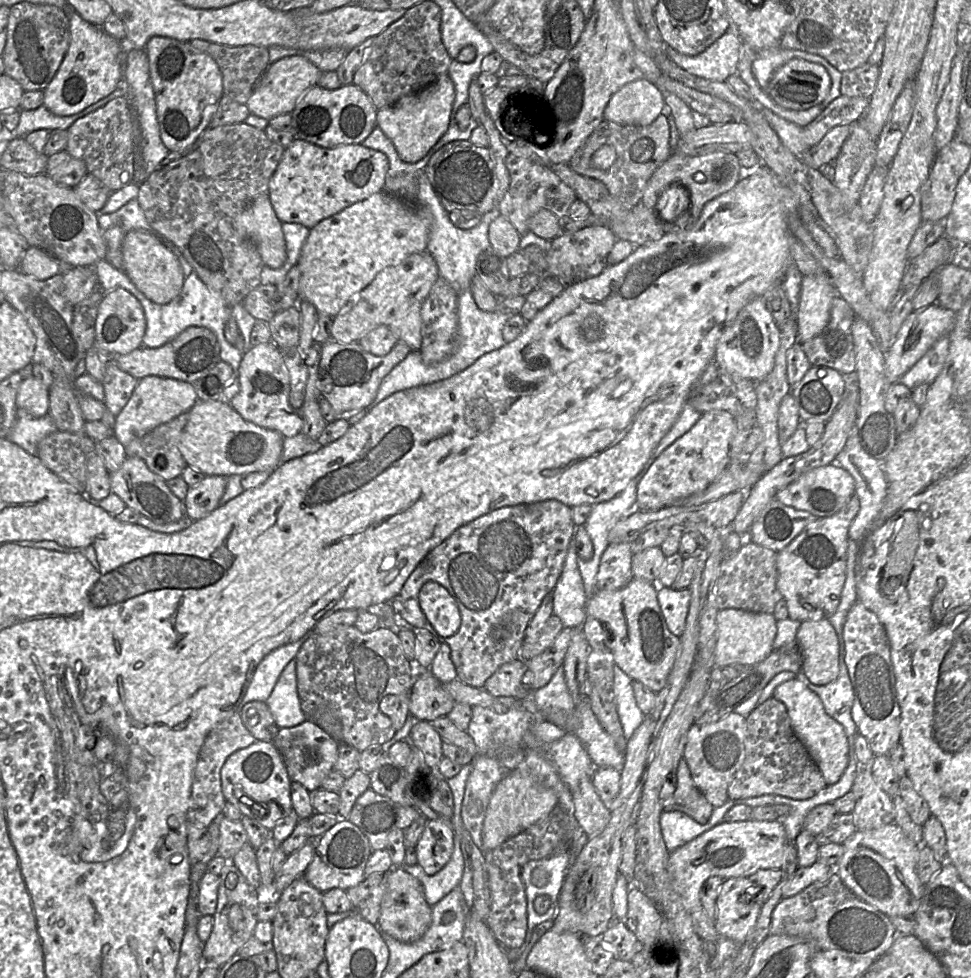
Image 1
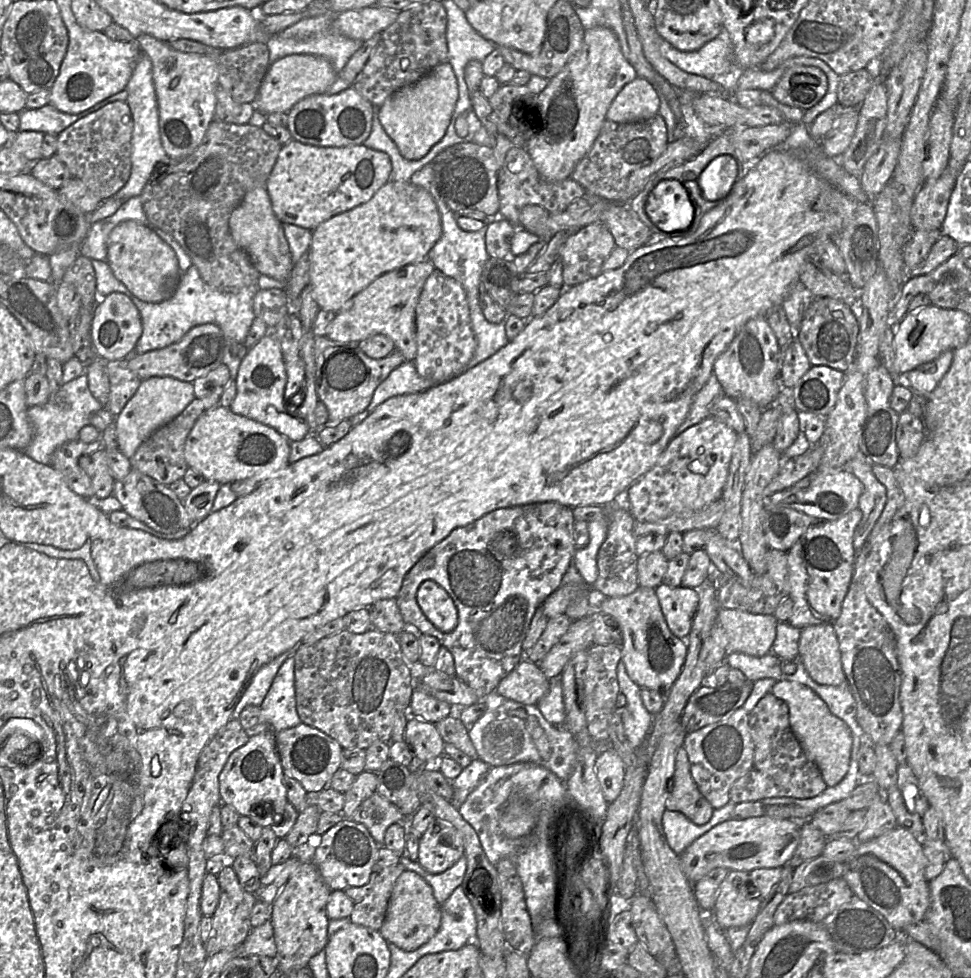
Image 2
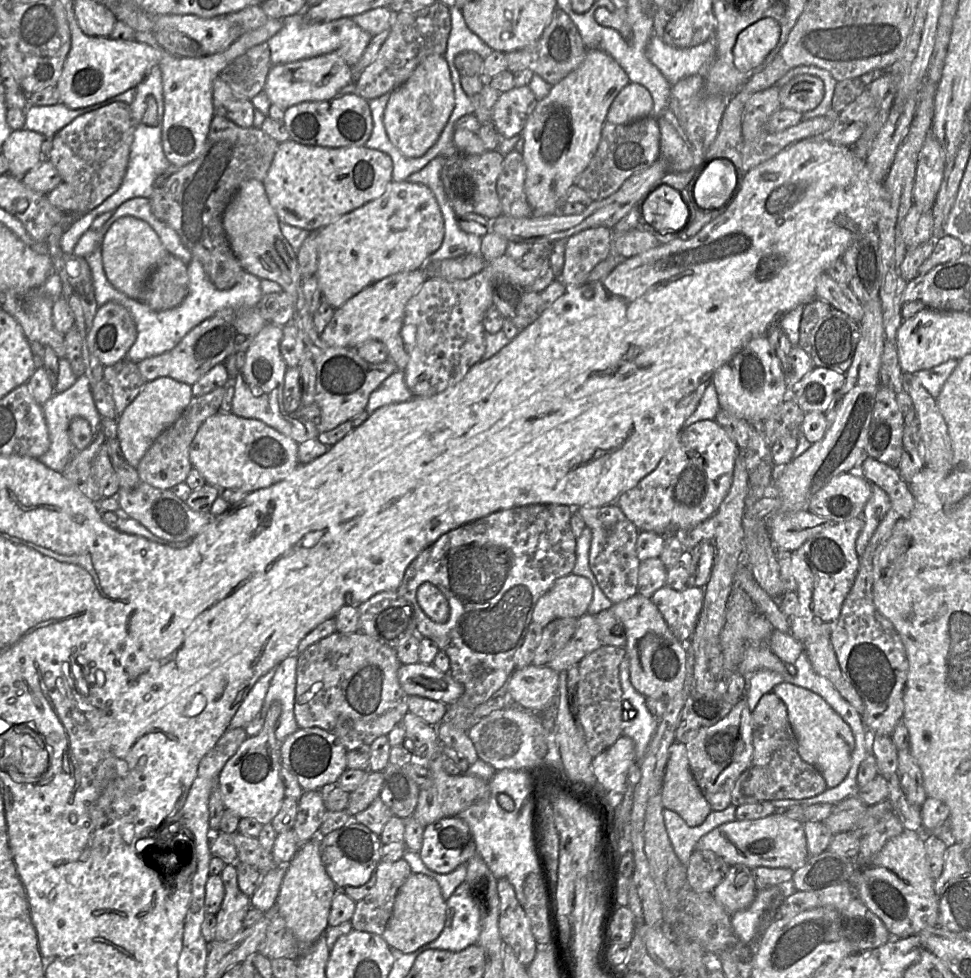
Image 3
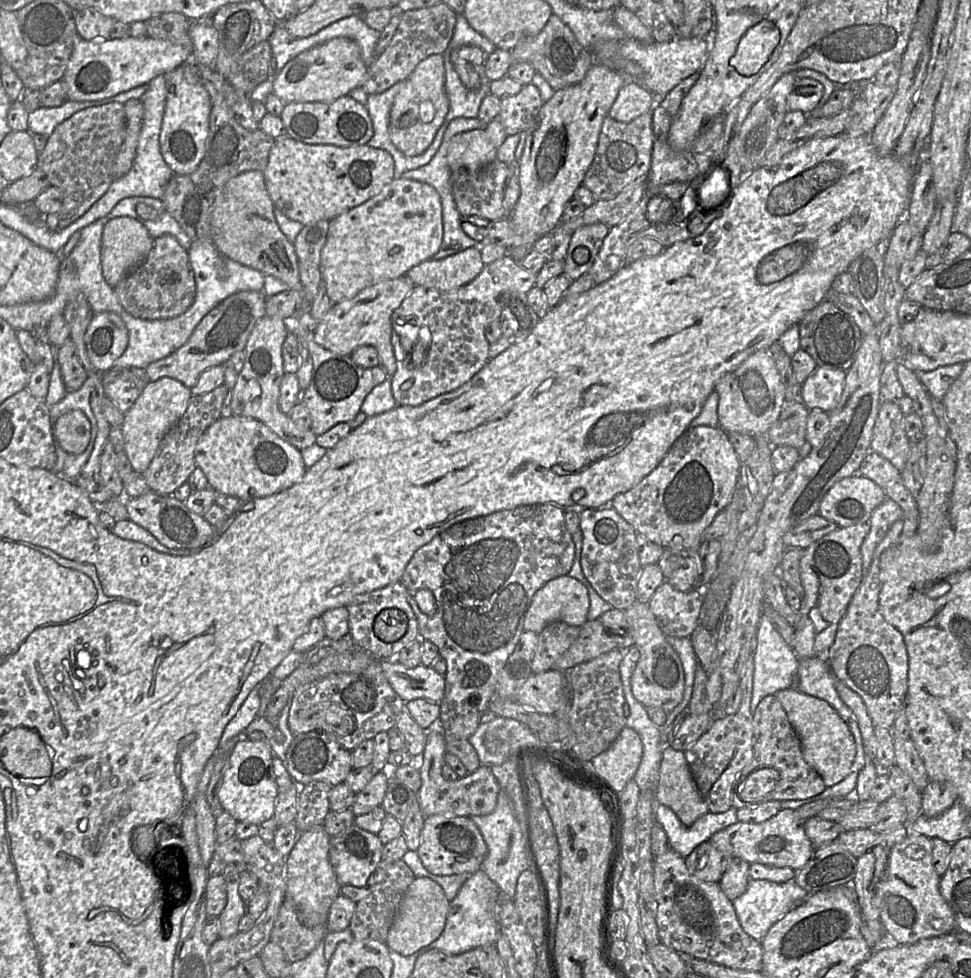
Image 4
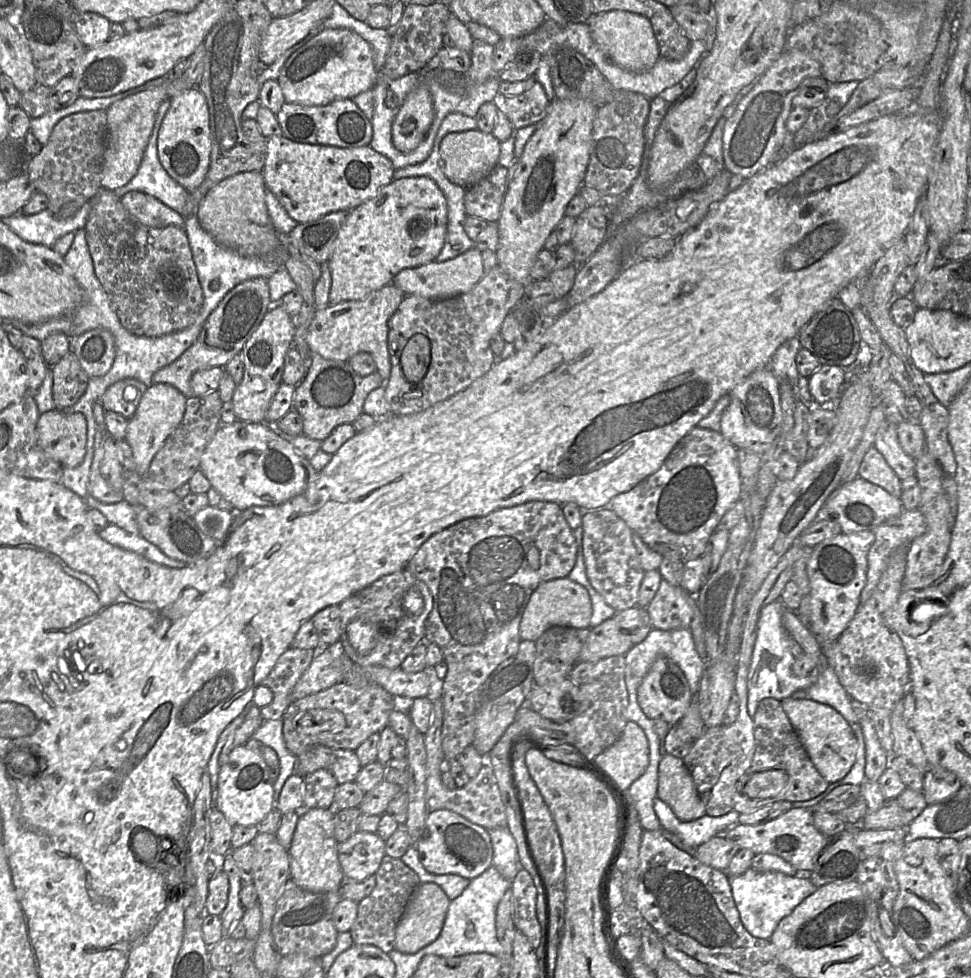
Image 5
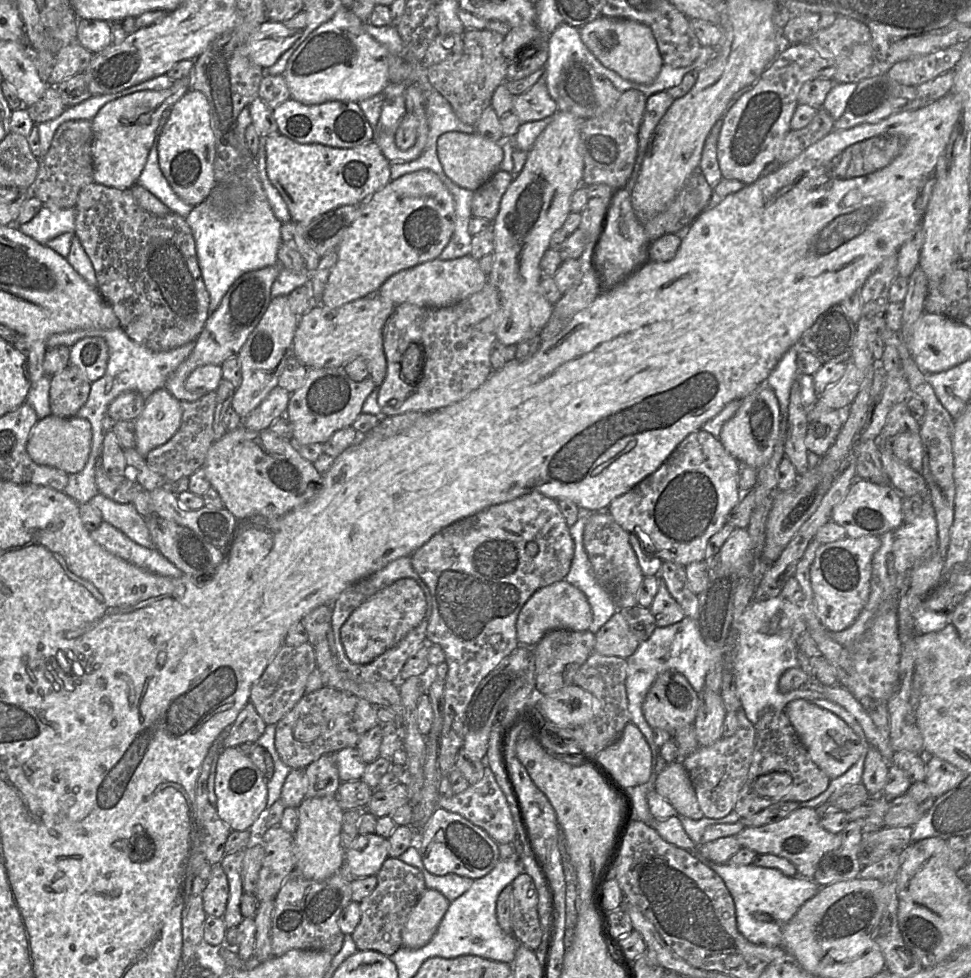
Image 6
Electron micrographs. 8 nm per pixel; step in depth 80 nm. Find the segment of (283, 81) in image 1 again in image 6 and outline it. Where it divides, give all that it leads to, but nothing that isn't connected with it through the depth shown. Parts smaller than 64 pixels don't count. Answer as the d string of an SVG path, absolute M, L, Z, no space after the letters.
M342 6L293 52L282 75L290 98L302 104L360 102L381 93L389 83L389 51L365 31L364 23L353 12Z

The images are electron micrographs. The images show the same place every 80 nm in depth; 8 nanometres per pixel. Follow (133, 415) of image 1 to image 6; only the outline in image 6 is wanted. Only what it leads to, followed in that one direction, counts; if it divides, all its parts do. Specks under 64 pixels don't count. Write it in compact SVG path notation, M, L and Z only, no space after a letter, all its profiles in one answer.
M166 388L153 392L145 400L141 414L134 420L136 451L146 458L151 450L172 438L181 420L180 401Z

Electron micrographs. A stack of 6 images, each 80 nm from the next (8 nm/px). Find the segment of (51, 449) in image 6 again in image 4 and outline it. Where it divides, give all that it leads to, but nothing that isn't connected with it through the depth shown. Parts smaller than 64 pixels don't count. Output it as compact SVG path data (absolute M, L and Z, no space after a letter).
M80 410L61 415L52 424L55 445L72 455L82 454L91 437L91 426L87 416Z

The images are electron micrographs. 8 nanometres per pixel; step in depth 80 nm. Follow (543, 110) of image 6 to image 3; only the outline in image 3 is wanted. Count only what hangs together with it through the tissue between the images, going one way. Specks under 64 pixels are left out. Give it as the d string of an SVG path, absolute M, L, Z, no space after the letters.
M528 85L502 92L492 108L492 121L502 138L521 135L538 99Z

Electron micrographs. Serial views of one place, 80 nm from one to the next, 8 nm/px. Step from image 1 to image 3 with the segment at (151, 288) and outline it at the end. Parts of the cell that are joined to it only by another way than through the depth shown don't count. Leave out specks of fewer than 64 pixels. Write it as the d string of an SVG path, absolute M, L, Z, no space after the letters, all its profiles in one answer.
M132 216L117 219L102 239L102 262L111 285L134 300L142 301L146 282L158 263L170 254L148 223Z

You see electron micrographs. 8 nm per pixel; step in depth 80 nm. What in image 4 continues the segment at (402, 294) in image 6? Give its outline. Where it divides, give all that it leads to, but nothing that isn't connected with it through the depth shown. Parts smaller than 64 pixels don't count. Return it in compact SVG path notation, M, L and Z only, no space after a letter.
M478 245L441 260L426 260L408 270L405 276L414 286L449 291L470 283L484 266Z

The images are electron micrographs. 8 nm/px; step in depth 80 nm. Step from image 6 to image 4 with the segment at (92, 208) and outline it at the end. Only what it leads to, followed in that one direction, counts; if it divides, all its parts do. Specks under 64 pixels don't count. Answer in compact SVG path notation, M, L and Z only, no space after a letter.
M172 235L154 239L144 261L114 287L121 306L131 316L143 320L165 320L185 313L196 295L194 273L189 254Z

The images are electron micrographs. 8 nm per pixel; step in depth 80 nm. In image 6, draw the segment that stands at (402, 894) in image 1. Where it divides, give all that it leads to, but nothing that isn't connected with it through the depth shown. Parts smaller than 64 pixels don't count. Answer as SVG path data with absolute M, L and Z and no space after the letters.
M426 888L402 929L402 946L412 950L425 946L436 933L449 905L443 894Z

